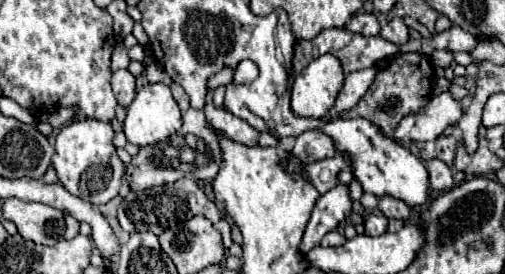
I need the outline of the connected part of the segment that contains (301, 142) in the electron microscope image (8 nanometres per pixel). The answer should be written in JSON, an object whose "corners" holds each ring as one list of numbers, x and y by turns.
{"corners":[[320,129,300,133,292,147,292,157,304,163,320,161,320,159,334,157,334,155,336,155,336,147,334,147,332,137,328,137,326,133,320,133]]}

